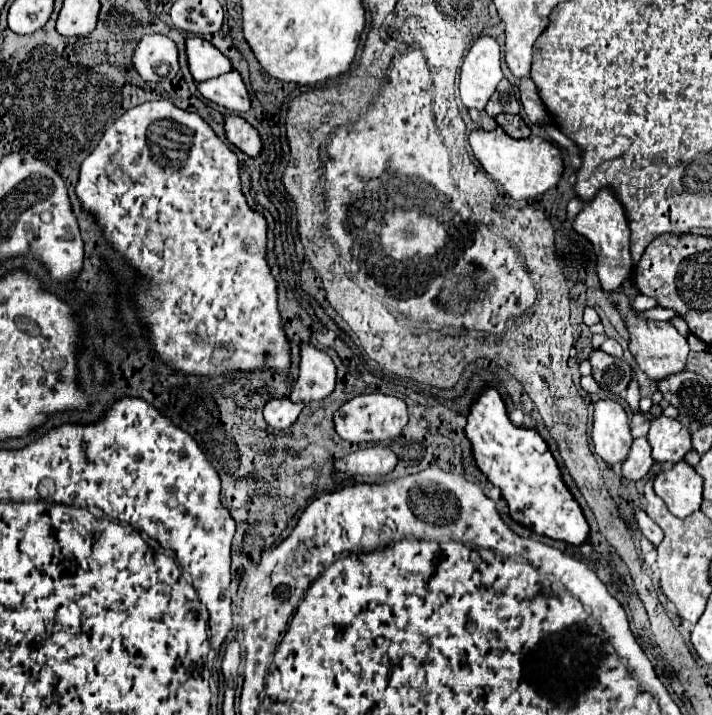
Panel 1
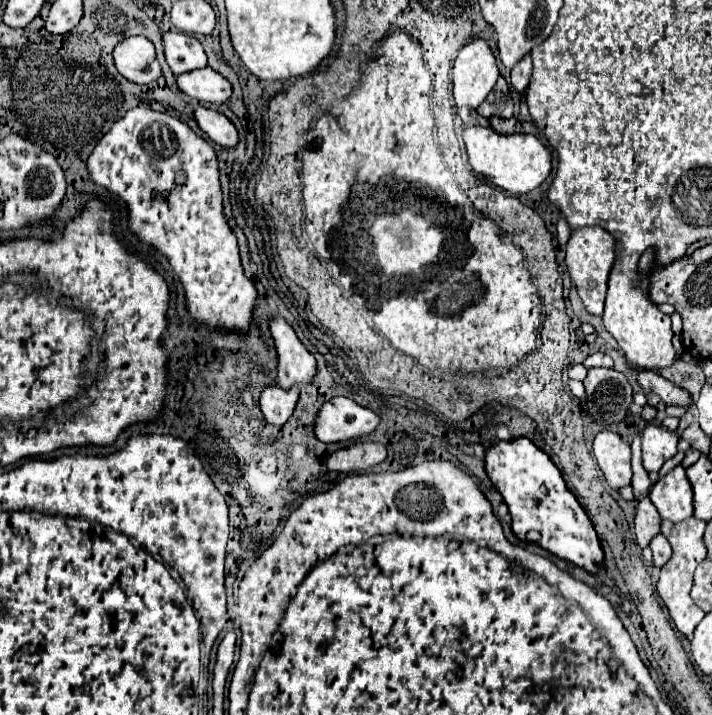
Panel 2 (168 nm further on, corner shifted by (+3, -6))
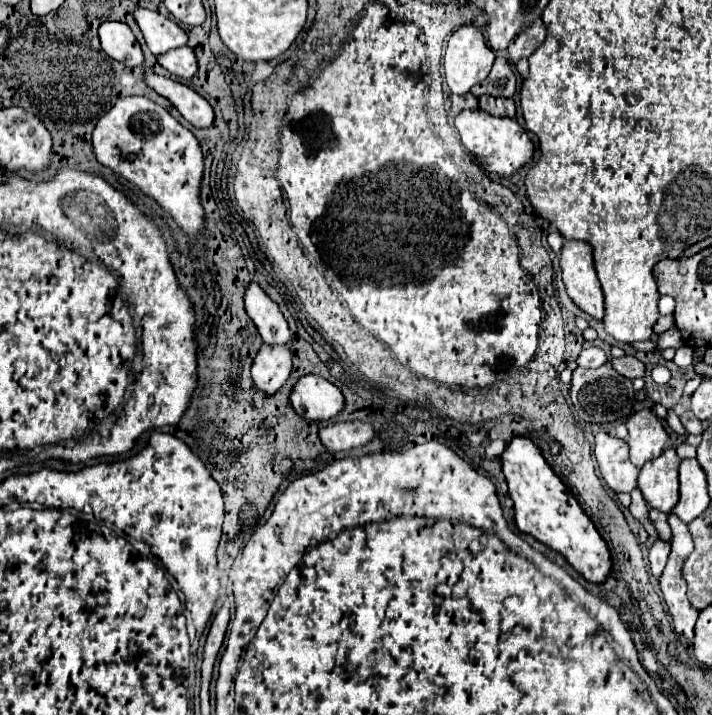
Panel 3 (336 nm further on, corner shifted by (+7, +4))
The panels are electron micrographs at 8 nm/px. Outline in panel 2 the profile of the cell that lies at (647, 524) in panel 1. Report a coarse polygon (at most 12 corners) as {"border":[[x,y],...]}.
{"border":[[658,534],[650,542],[654,566],[662,568],[672,556],[668,540]]}

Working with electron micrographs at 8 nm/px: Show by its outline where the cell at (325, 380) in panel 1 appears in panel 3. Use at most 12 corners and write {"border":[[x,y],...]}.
{"border":[[252,282],[244,296],[264,344],[290,346],[278,304]]}

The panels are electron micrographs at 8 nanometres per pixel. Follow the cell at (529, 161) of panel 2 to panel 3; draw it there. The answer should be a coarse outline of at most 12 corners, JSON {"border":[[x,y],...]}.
{"border":[[456,116],[460,140],[486,172],[512,176],[534,144],[512,118]]}

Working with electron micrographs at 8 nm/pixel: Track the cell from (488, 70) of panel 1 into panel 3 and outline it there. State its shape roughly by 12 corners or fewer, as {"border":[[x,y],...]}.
{"border":[[460,26],[444,54],[452,94],[490,74],[494,52],[476,26]]}

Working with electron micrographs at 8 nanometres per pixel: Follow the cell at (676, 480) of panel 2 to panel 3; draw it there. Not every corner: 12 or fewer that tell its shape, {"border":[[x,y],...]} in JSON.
{"border":[[666,448],[640,468],[644,500],[672,510],[680,498],[680,458]]}

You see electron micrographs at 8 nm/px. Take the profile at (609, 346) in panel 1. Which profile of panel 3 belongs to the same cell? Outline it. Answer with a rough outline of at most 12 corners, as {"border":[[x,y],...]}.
{"border":[[598,346],[584,348],[578,366],[598,368],[606,362],[606,354]]}

